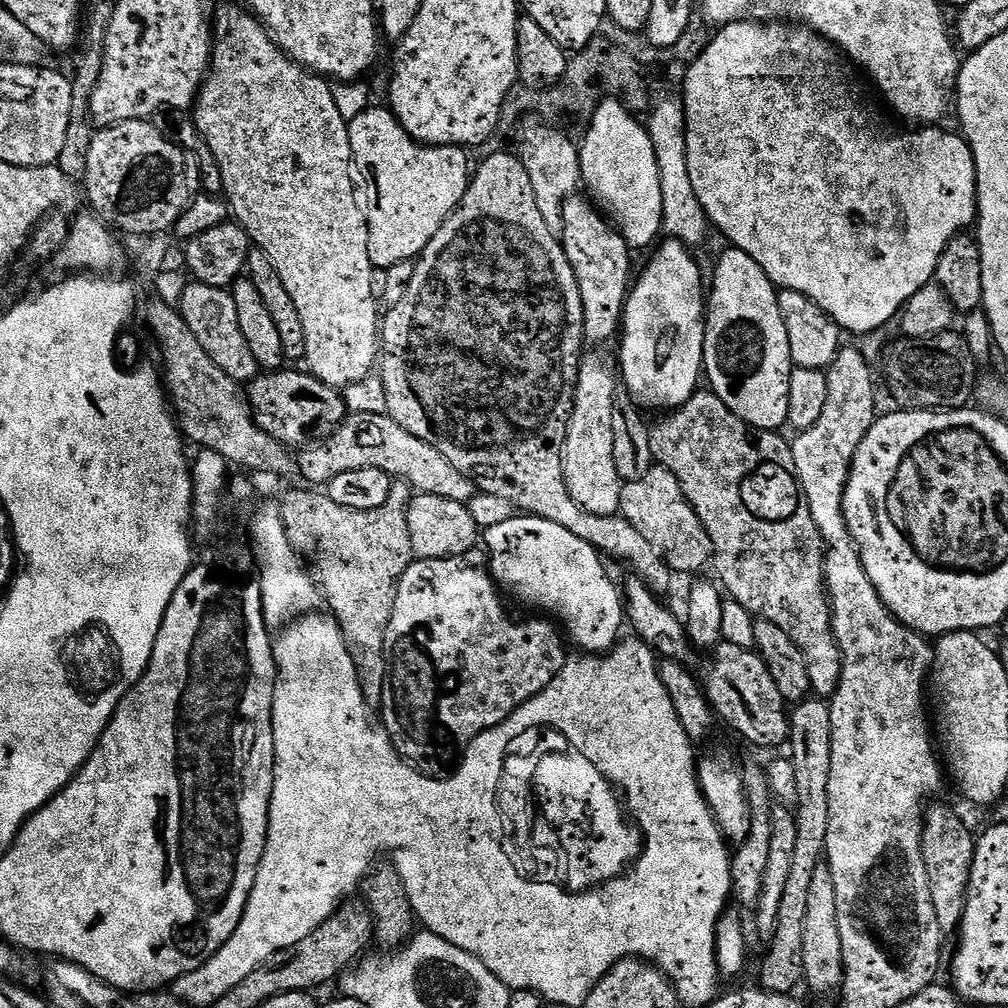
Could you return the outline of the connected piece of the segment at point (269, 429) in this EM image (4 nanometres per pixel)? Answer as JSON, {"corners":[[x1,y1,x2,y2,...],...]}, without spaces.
{"corners":[[283,368,259,375,249,385,246,395,252,416,261,432,286,446,303,440,306,430,319,421,327,430,335,430,346,419,346,407,341,389,324,384,310,372]]}

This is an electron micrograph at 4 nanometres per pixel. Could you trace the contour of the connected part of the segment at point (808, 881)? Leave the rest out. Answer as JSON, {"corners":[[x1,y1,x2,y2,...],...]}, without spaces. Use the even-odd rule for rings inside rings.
{"corners":[[810,696,795,707,789,717,789,743,792,744,790,759,795,766,796,806,796,836,794,857,791,858,790,875,783,890,782,904,779,907,776,932,771,939,768,956,762,964,759,985,768,992,786,993,791,995,797,991,796,986,803,983,804,966,803,947,805,934,806,907,809,902,810,886,813,882,814,870,821,863,825,855,826,834,829,832,829,780,830,780,830,754,832,753,833,720,831,705,827,701,820,701]]}

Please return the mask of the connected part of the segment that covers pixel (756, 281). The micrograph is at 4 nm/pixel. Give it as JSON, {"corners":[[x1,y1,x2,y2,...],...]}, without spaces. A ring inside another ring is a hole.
{"corners":[[731,246,725,247,725,252,721,254,720,261,716,264,716,273,712,276,712,284,710,280,710,291,706,296,706,323,704,325,704,366,702,369,706,380,709,380,711,391,716,393,718,398,722,398,722,402,726,402,726,406,738,418,742,418,744,423,756,430,780,430,788,424,788,399,790,398,790,378,792,377,792,355,790,354,790,338,786,338,786,322,782,322,782,310,778,310,778,289,772,283,772,279,764,273,762,266,758,266,758,262,754,262,754,258,750,258,750,254,746,254,740,248]]}

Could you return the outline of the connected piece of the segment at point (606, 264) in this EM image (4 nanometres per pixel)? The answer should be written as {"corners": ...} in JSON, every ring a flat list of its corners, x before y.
{"corners":[[580,194,564,202,562,239,564,256,576,275,576,288,580,291,578,302,584,307,584,332,592,340,608,340,622,328,624,306,634,280,633,253,620,229,609,223,605,213,595,203,587,204]]}

